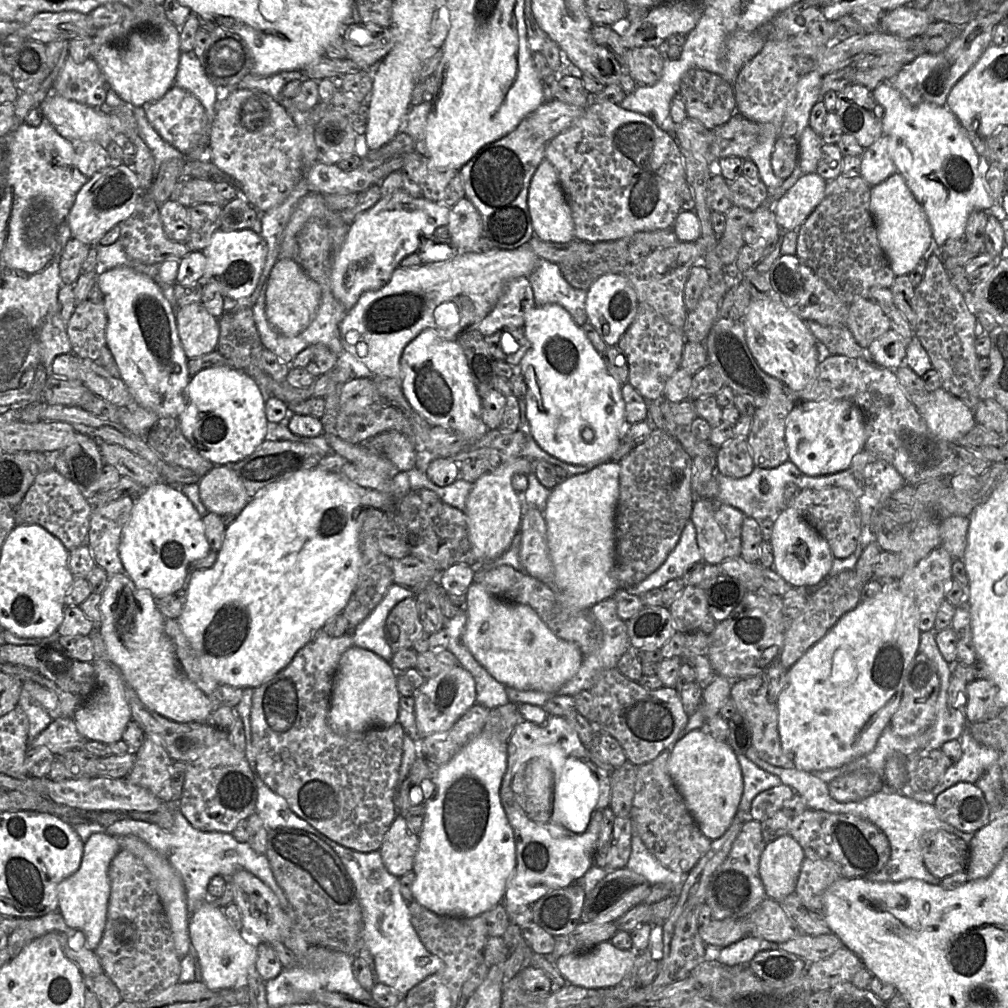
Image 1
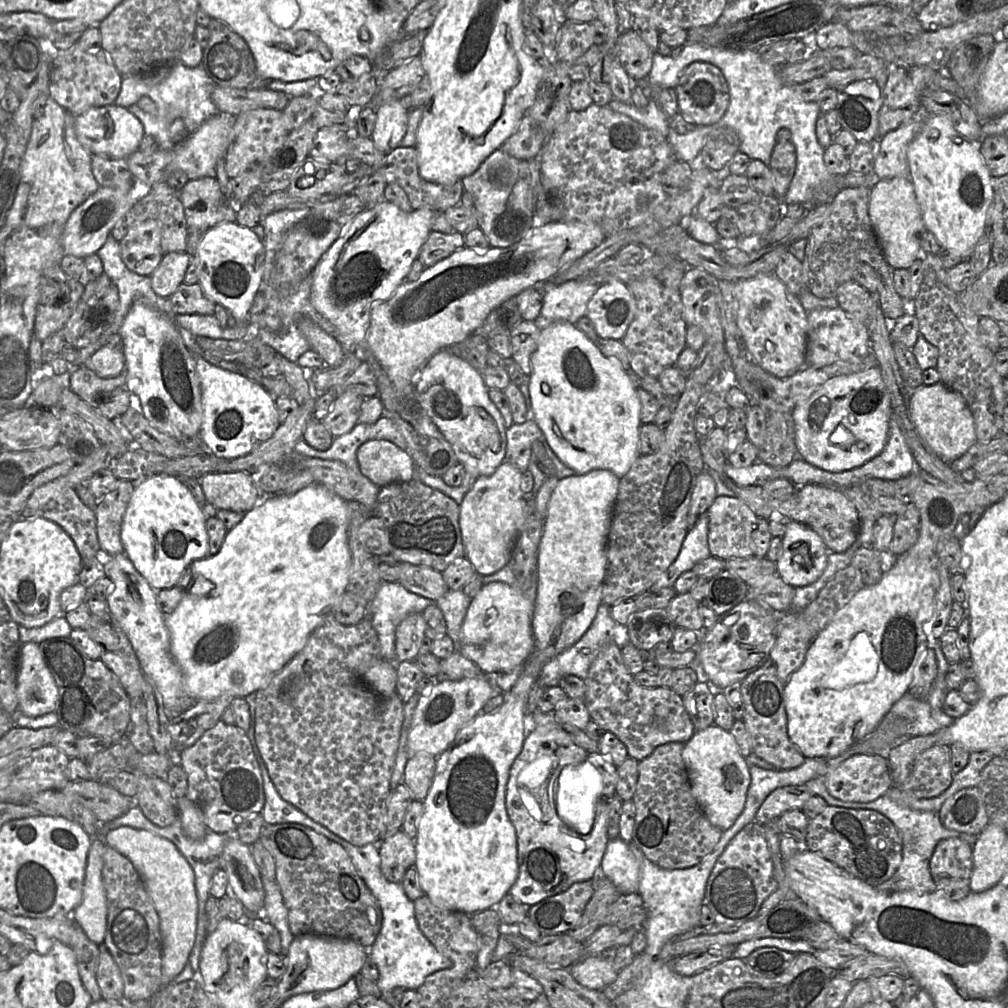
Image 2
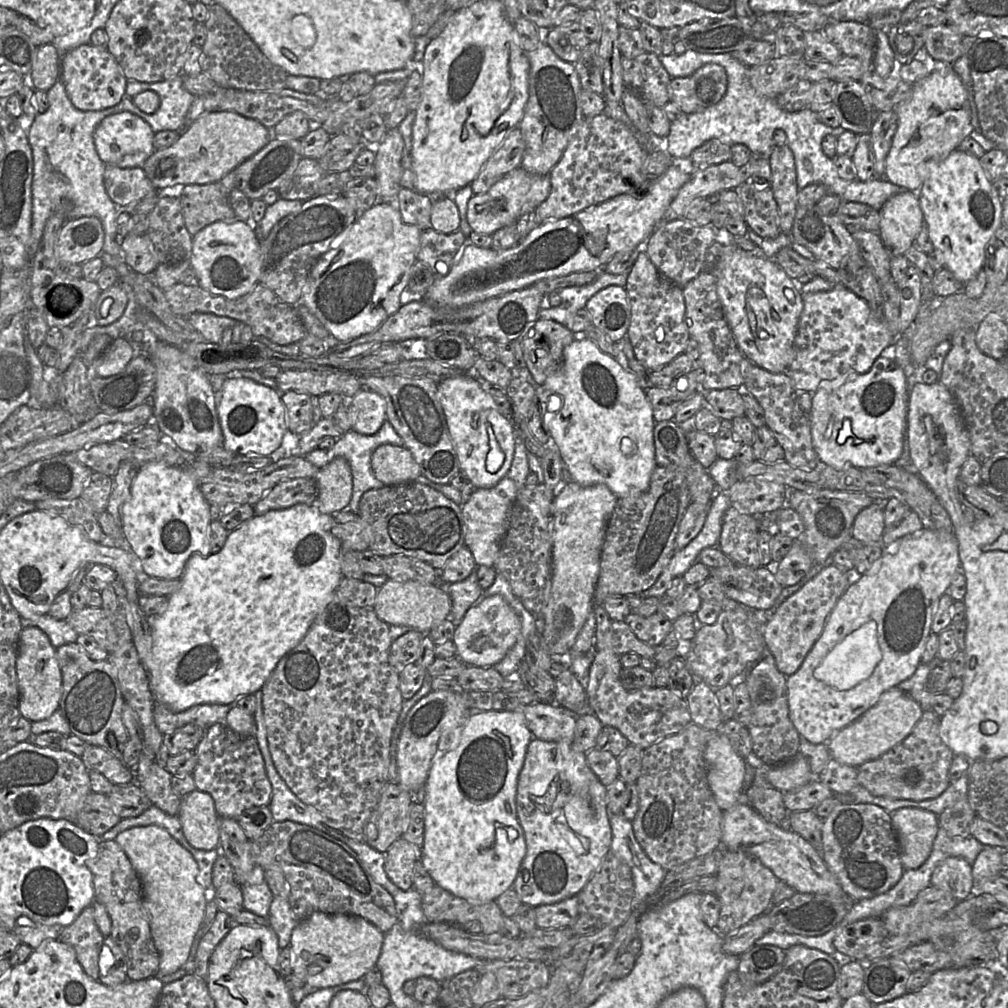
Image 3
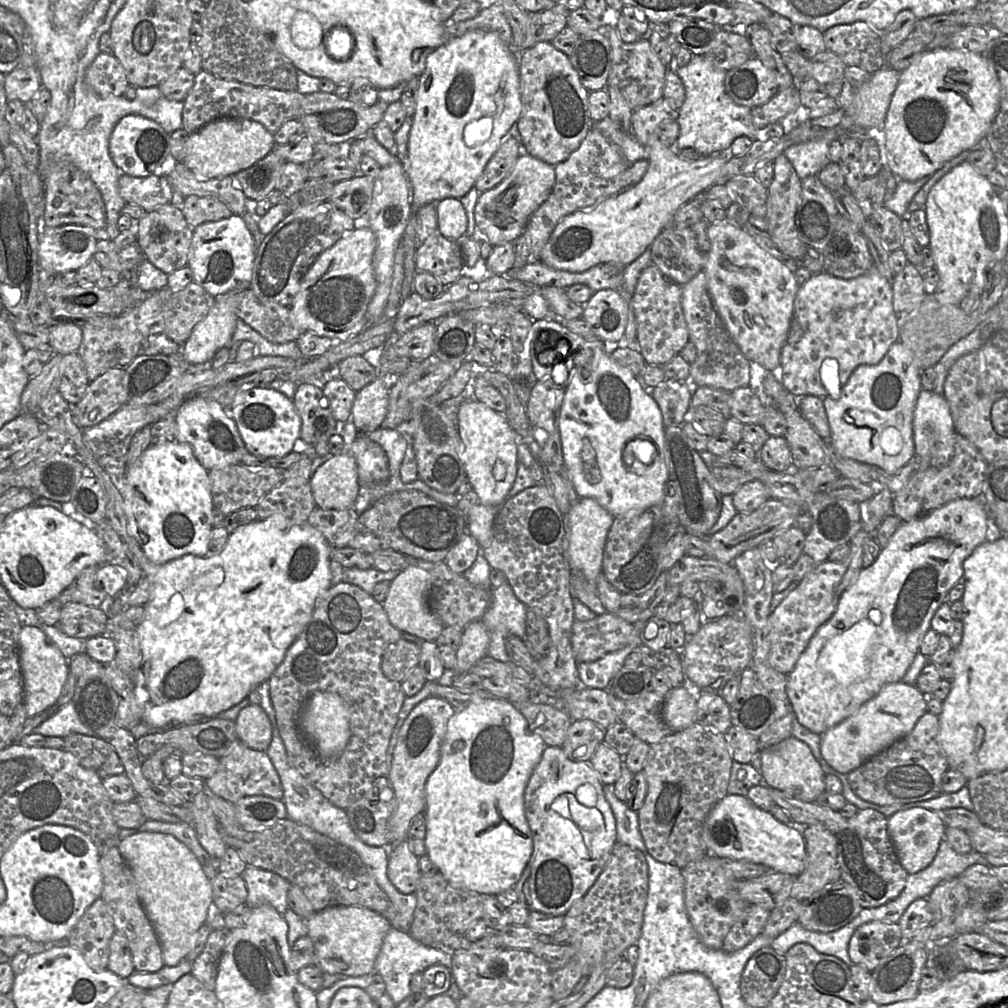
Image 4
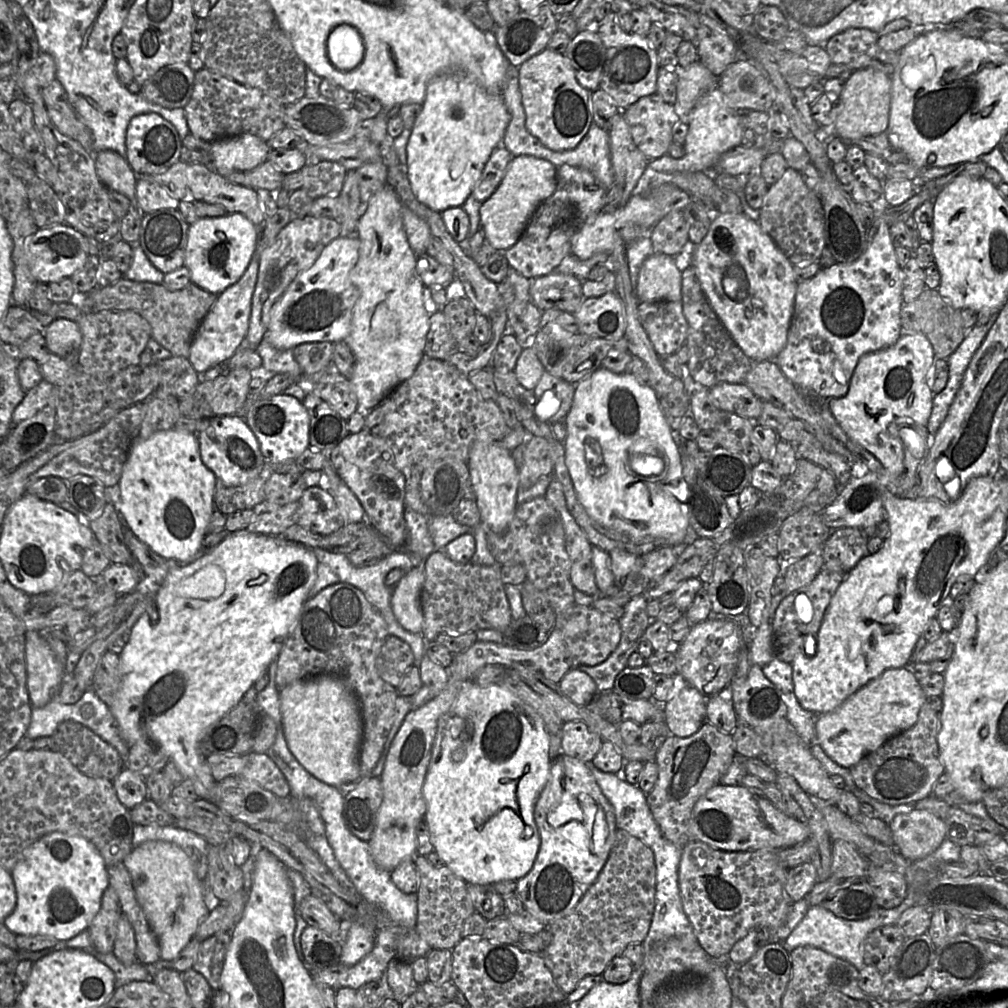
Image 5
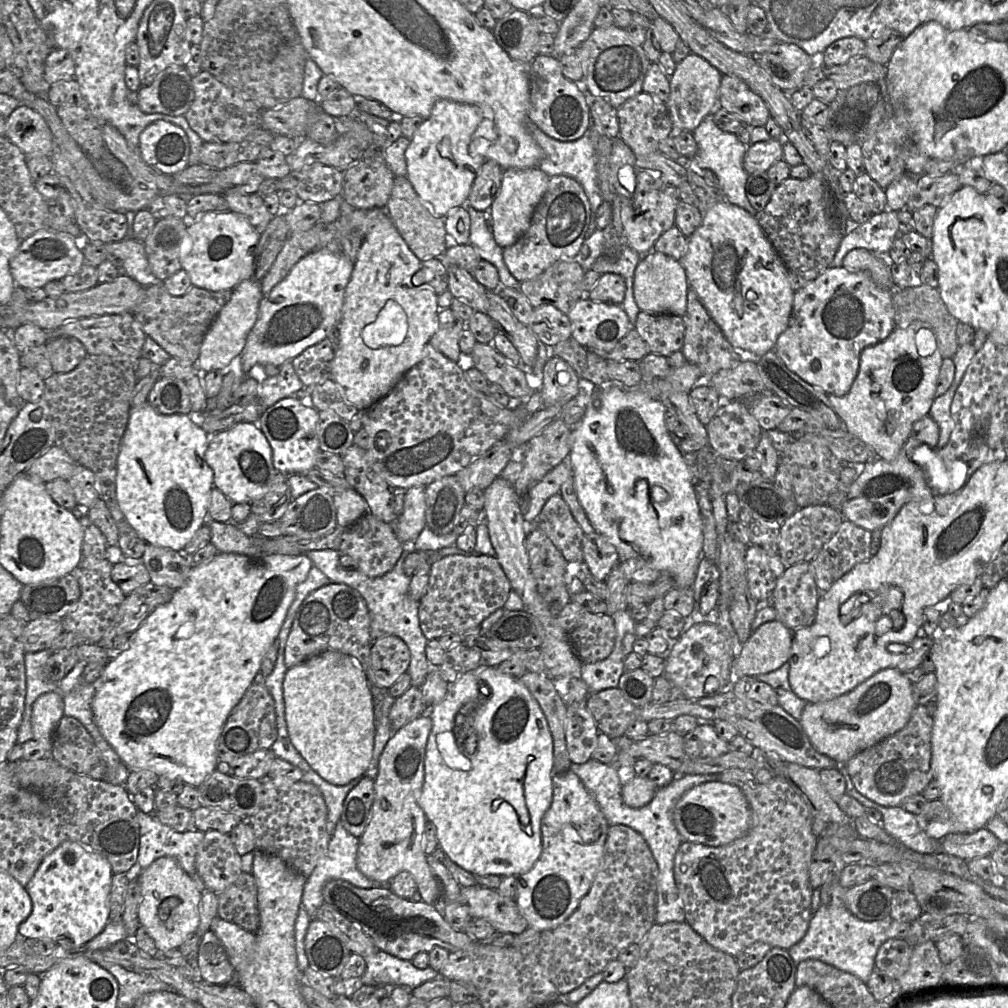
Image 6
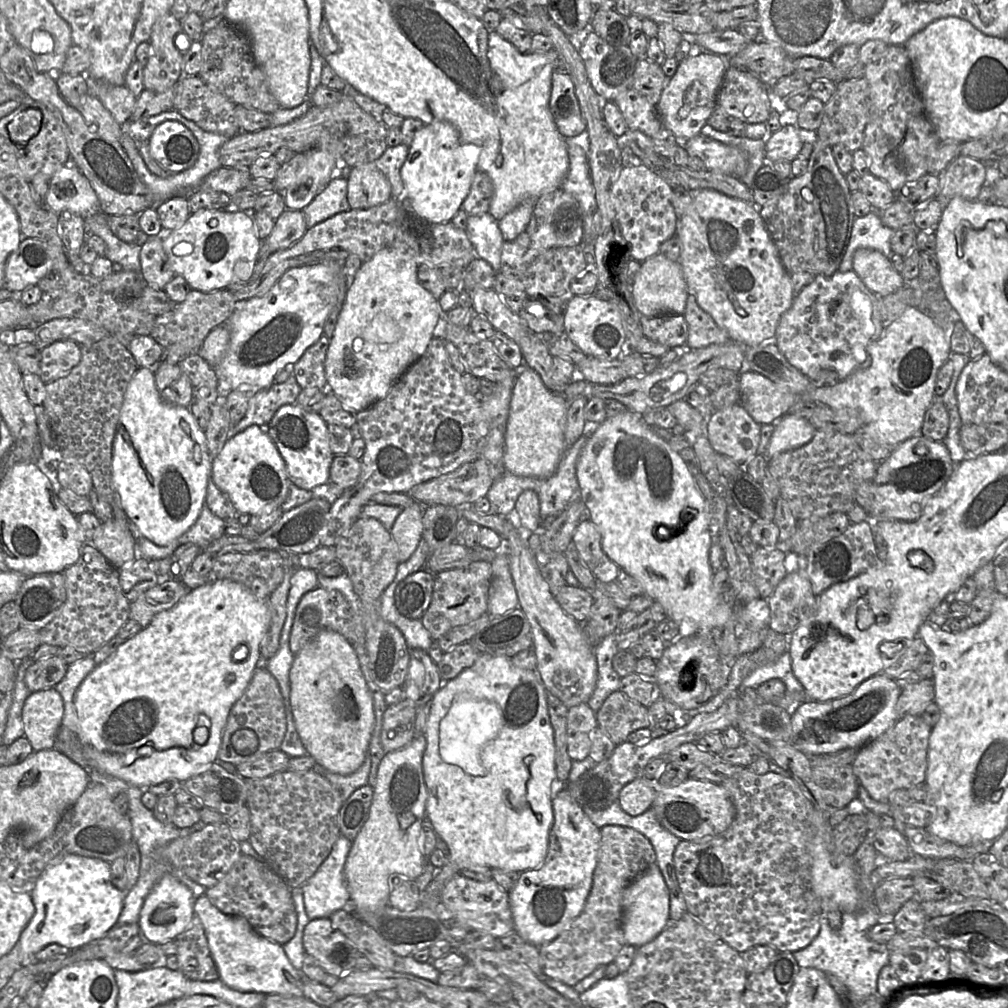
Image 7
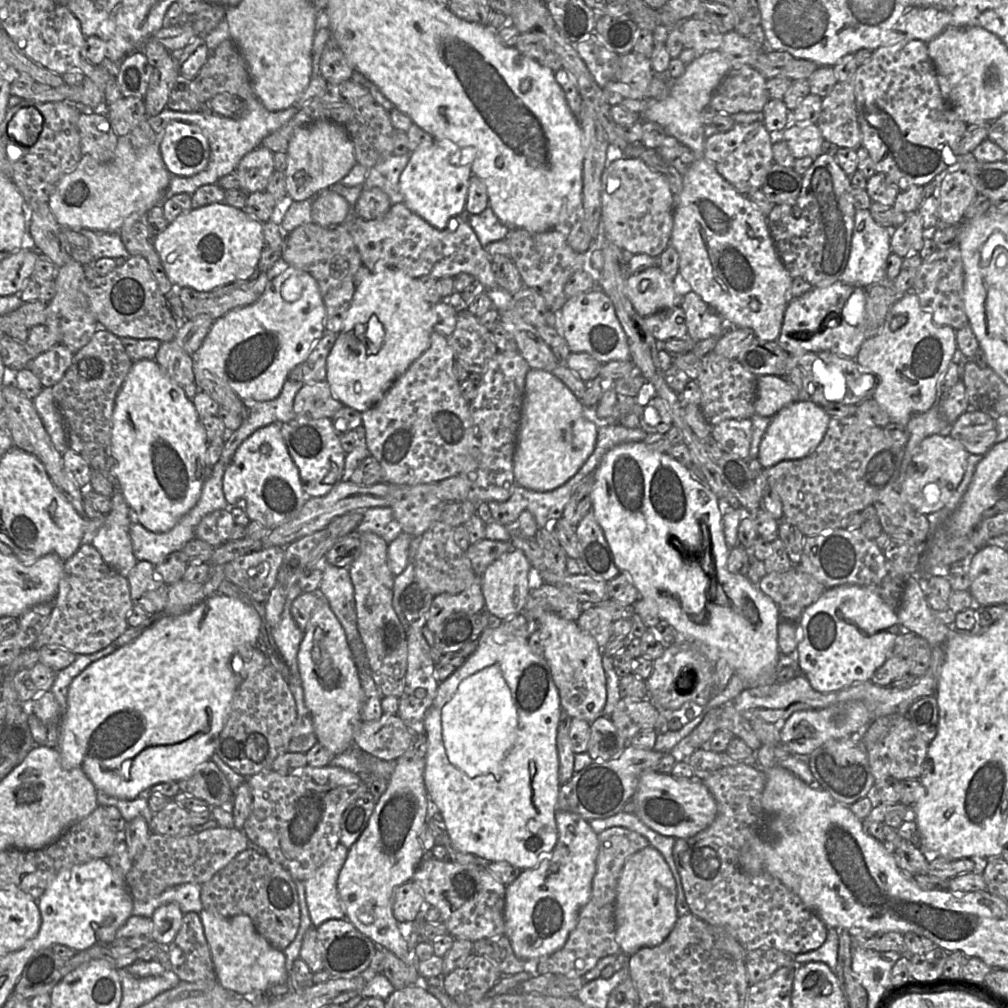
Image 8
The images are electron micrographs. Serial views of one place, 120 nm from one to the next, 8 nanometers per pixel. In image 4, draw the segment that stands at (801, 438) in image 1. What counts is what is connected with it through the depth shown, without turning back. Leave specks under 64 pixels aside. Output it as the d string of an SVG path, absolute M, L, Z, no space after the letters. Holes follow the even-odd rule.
M896 341L877 364L856 367L839 398L820 397L829 422L830 447L843 457L896 473L915 456L912 421L922 371L901 341Z

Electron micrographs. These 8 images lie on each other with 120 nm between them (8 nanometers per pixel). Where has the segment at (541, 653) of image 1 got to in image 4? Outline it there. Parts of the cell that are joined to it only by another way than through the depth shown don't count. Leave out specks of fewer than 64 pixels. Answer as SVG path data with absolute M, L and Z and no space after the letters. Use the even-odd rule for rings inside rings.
M482 620L469 623L462 630L461 643L456 652L456 663L452 669L445 669L442 678L437 681L439 684L451 686L452 678L456 675L466 673L480 659L488 655L490 637Z

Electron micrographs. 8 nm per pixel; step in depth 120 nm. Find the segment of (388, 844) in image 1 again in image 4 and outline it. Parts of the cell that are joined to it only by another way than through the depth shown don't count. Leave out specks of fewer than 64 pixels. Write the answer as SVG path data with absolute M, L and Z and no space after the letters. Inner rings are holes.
M407 840L390 849L387 875L391 883L403 894L416 891L421 876L419 857L414 854Z

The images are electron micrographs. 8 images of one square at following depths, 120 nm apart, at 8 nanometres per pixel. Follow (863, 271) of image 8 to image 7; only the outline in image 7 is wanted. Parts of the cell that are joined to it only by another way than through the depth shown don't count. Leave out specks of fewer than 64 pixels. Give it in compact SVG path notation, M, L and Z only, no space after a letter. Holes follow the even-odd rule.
M871 211L864 217L856 217L850 241L843 256L838 271L841 273L853 270L853 256L856 250L868 248L880 251L887 258L891 258L891 239L894 230L885 226L877 211Z

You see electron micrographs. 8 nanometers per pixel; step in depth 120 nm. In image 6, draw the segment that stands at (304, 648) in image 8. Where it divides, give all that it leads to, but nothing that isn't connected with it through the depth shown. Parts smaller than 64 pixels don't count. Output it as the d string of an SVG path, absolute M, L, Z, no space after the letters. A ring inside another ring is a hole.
M327 650L287 669L283 699L289 739L313 771L337 786L365 776L374 747L375 714L370 683L356 659Z

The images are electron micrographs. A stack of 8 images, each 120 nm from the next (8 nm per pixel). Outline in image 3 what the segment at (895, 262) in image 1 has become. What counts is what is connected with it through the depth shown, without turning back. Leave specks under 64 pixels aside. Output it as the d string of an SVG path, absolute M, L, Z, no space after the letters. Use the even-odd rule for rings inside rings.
M903 190L888 199L879 213L878 234L884 245L891 255L905 254L924 224L918 195Z

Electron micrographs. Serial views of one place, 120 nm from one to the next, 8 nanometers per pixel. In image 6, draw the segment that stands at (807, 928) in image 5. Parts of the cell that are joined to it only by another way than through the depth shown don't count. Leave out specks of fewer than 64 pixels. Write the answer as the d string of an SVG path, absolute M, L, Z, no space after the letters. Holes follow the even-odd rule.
M839 852L839 858L837 857L836 858L836 861L835 861L835 867L832 871L832 874L831 874L831 900L828 904L820 904L818 910L813 914L811 920L810 920L810 924L809 924L809 928L807 930L807 933L806 935L798 942L796 943L795 945L793 945L790 949L788 949L789 951L789 954L791 955L792 959L794 960L796 966L798 963L804 961L804 960L807 960L807 959L817 959L817 960L820 960L824 963L827 963L829 965L832 965L840 970L843 970L843 971L846 971L848 973L851 973L855 976L857 976L858 978L860 978L863 982L867 983L867 981L869 980L870 978L870 975L872 974L873 970L875 969L876 967L876 964L875 964L875 958L876 958L876 955L877 955L877 952L880 948L880 946L886 941L888 940L888 936L887 936L887 931L890 927L890 924L892 923L893 919L891 918L891 916L888 916L888 917L885 917L881 920L874 920L874 921L865 921L865 920L862 920L862 919L859 919L858 917L856 917L854 914L852 914L849 909L846 907L845 903L844 903L844 895L847 891L847 889L849 888L845 888L843 886L841 886L841 884L839 883L839 877L840 877L840 873L841 871L843 870L843 868L847 866L847 864L845 864L841 859L840 859L840 852Z

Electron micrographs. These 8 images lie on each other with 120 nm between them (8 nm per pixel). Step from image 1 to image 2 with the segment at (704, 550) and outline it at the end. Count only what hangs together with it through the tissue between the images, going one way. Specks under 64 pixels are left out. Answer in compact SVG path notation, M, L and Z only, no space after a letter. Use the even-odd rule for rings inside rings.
M717 496L707 511L709 518L708 545L712 556L722 560L749 558L754 555L753 531L759 517L736 496Z

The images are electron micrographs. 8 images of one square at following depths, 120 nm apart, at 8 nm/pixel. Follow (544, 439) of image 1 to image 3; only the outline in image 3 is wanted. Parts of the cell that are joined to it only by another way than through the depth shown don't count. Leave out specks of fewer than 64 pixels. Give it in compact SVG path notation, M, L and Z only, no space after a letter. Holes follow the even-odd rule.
M577 336L571 344L565 347L561 365L549 374L541 386L555 392L562 399L562 406L557 412L546 414L546 426L550 431L551 441L558 446L565 467L570 472L573 481L582 486L605 484L618 498L627 497L630 494L639 493L648 488L652 473L658 466L655 459L653 438L653 430L656 422L653 418L652 405L646 397L646 390L639 386L636 376L629 370L629 365L628 369L622 367L616 358L603 352L592 340L584 336Z

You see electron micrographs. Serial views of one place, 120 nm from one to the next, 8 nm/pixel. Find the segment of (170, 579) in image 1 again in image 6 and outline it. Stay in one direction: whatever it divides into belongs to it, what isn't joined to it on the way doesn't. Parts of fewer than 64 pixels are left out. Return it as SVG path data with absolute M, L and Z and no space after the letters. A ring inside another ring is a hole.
M146 402L131 409L117 458L116 496L131 527L148 544L182 551L208 518L213 470L205 460L209 437L188 415L162 415Z

